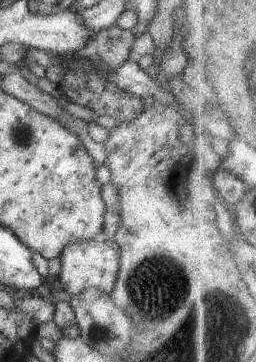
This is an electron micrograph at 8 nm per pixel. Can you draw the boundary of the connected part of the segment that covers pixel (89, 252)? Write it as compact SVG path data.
M114 240L74 241L64 247L60 261L61 272L54 282L61 290L68 291L70 295L78 295L84 290L94 288L110 296L118 277L120 247Z

